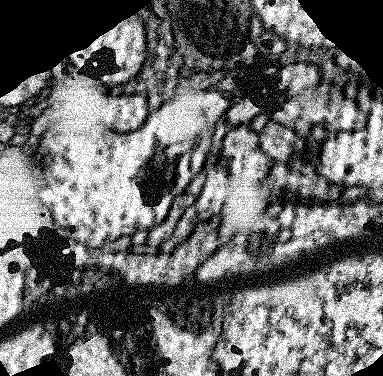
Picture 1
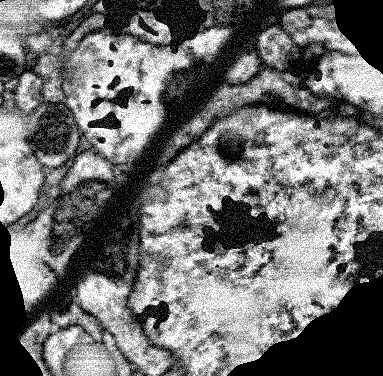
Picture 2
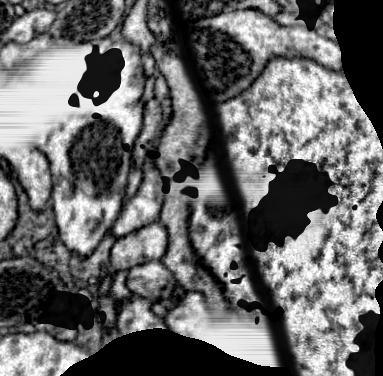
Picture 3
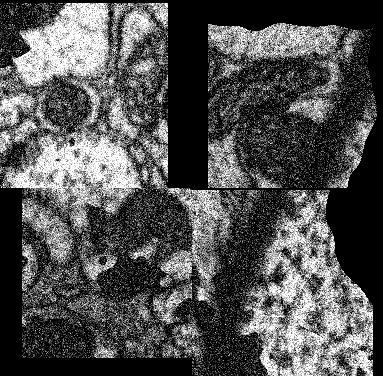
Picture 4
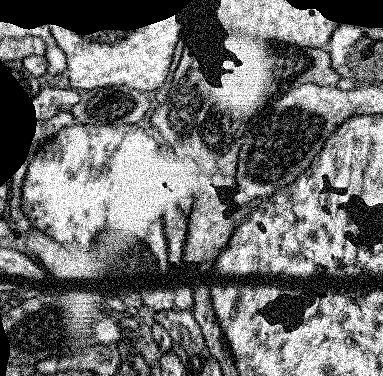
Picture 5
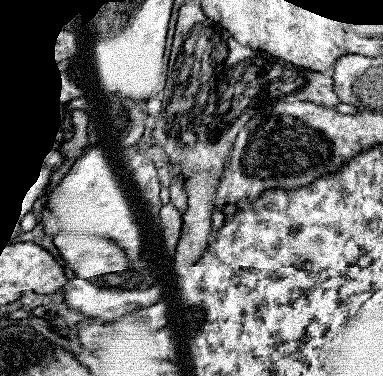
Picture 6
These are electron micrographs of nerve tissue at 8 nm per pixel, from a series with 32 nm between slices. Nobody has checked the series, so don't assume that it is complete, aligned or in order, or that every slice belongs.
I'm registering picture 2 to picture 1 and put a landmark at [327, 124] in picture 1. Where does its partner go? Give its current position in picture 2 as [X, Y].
[327, 44]

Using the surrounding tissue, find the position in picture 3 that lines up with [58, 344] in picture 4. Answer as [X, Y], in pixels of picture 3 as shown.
[24, 295]

